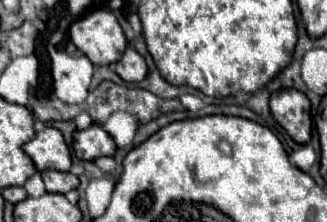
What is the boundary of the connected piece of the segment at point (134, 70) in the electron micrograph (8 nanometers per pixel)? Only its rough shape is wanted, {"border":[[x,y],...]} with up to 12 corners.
{"border":[[133,48],[115,64],[125,82],[141,82],[147,64]]}

